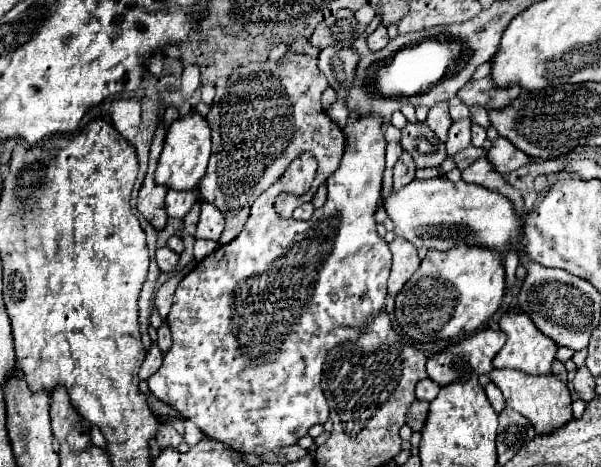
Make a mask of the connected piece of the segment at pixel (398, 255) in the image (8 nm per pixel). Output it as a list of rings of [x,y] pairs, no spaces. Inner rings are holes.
[[[395,238],[389,244],[389,248],[393,252],[393,268],[391,268],[387,288],[389,288],[391,296],[397,296],[397,292],[405,286],[405,282],[419,268],[419,256],[417,256],[417,248],[413,244],[405,242],[405,238]]]

